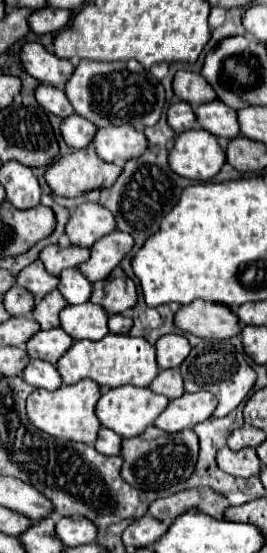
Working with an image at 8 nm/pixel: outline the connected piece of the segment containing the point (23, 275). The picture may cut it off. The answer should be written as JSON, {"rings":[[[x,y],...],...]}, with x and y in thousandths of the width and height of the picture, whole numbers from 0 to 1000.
{"rings":[[[131,470],[124,477],[109,477],[101,485],[86,485],[64,495],[64,514],[94,524],[109,524],[131,542],[146,546],[161,535],[176,535],[191,524],[206,524],[221,517],[221,503],[213,499],[184,499],[184,492],[169,492],[169,481]]]}

